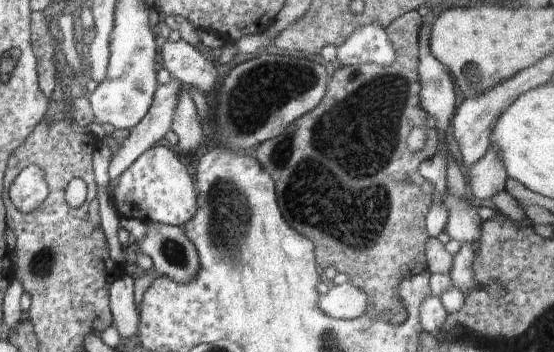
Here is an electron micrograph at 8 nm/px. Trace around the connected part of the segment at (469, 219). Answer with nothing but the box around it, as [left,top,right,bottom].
[445,191,485,245]

